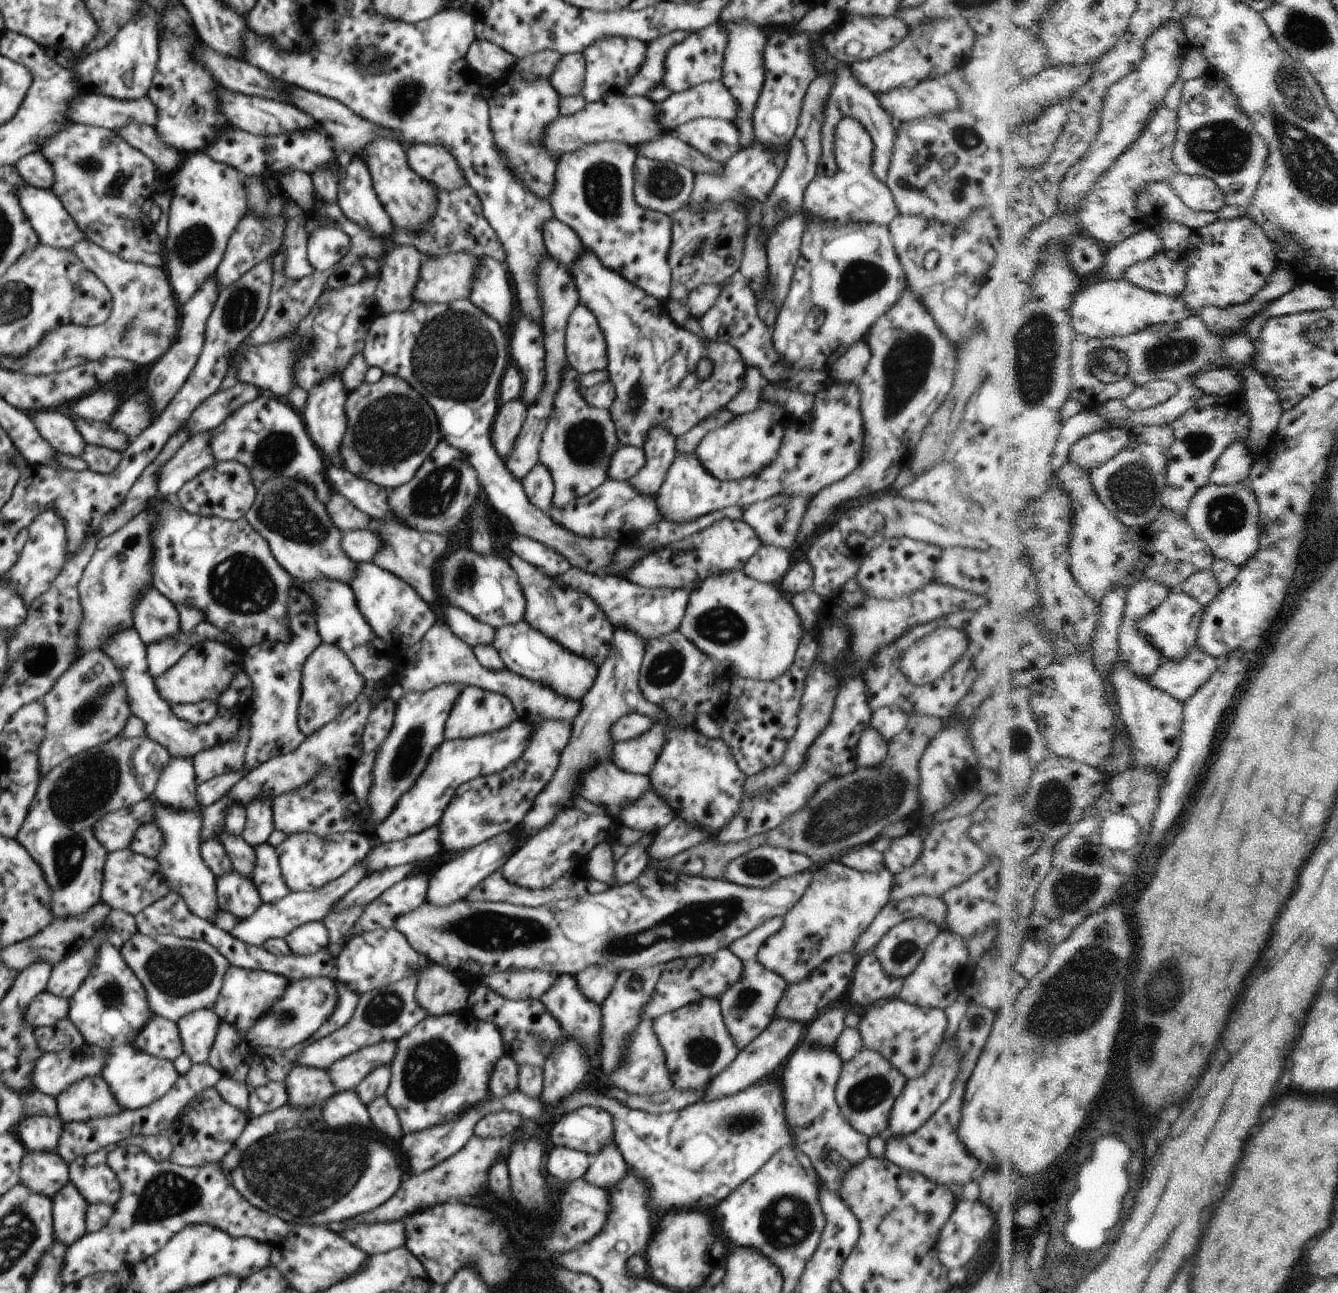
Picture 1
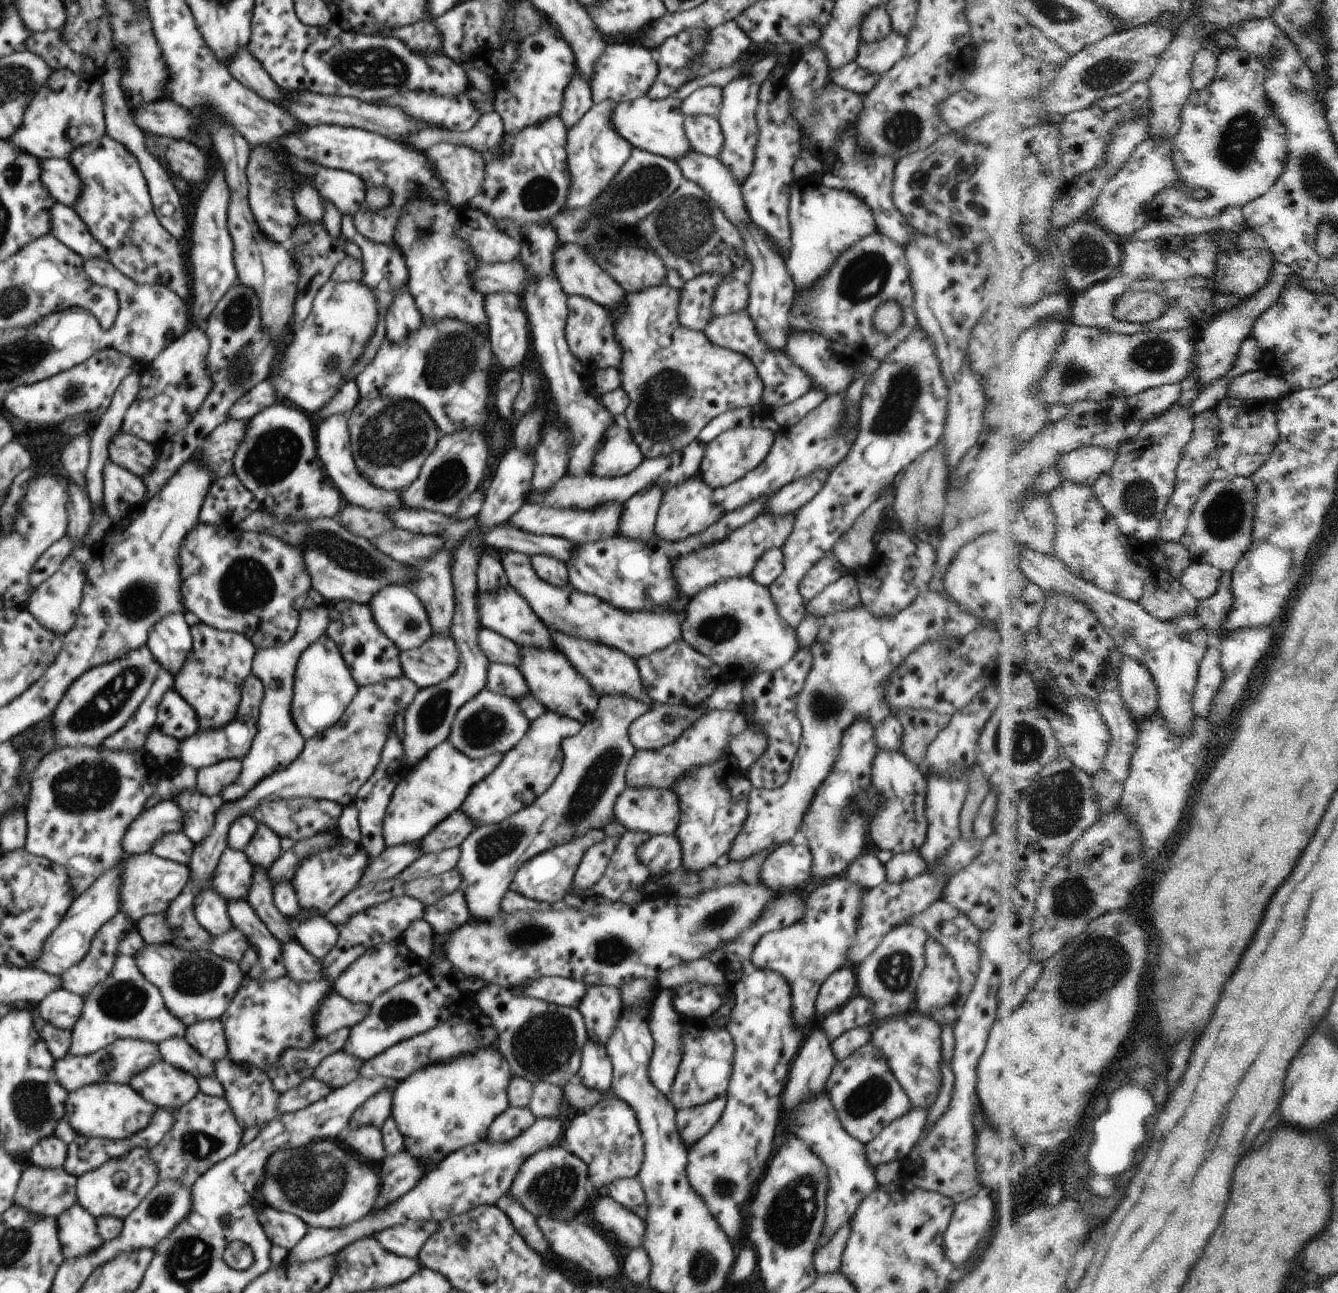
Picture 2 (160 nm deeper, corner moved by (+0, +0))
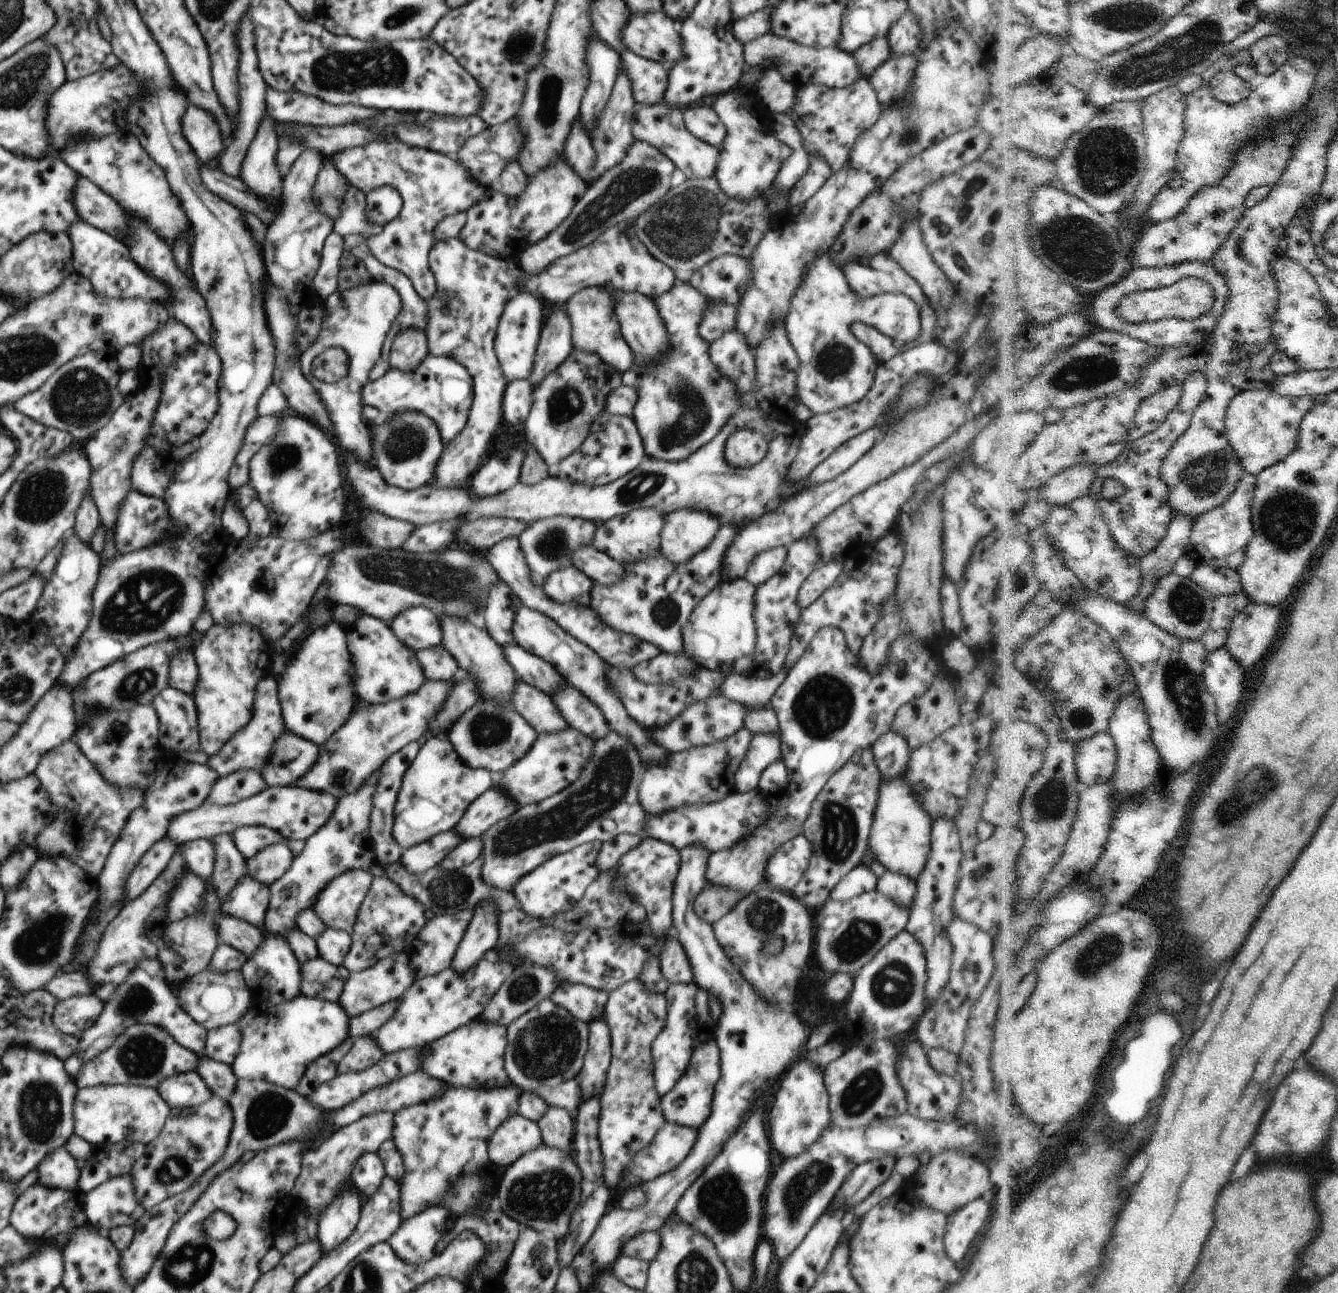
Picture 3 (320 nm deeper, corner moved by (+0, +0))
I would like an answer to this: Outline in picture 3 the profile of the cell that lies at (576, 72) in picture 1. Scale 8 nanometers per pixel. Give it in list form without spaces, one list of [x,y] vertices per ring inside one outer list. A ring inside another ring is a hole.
[[[580,116],[574,122],[574,126],[568,135],[565,150],[568,150],[568,154],[565,152],[567,163],[574,168],[574,172],[587,184],[587,188],[592,186],[597,181],[592,176],[597,154],[587,132],[583,129]]]

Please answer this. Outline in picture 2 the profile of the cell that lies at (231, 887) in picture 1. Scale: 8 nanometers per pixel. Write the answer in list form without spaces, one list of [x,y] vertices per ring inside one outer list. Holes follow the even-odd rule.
[[[246,900],[228,901],[228,914],[234,928],[238,929],[247,939],[247,946],[239,967],[243,970],[244,976],[250,981],[275,981],[287,975],[281,949],[281,942],[268,930],[268,927],[258,918],[258,915]]]

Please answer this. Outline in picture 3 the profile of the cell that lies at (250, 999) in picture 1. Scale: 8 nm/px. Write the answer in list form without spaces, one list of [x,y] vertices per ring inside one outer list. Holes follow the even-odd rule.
[[[302,994],[267,1009],[253,1000],[251,1008],[237,1022],[241,1028],[241,1045],[232,1070],[238,1079],[265,1080],[294,1089],[310,1064],[350,1038],[350,1019],[338,1003]]]

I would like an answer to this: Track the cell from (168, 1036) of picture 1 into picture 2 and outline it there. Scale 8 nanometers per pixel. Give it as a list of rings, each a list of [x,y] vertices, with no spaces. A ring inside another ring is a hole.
[[[172,1037],[158,1043],[163,1060],[173,1064],[197,1079],[214,1077],[214,1062],[202,1056],[186,1039]]]

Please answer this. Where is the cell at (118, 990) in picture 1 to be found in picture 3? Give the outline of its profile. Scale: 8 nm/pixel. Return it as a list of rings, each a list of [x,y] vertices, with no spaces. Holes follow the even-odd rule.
[[[144,960],[137,964],[134,972],[131,972],[103,1005],[104,1010],[97,1018],[96,1024],[81,1034],[76,1052],[64,1061],[66,1072],[72,1080],[77,1078],[77,1074],[84,1065],[108,1050],[116,1038],[127,1028],[139,1024],[153,1024],[162,1027],[172,1035],[178,1044],[199,1056],[202,1055],[208,1030],[183,1009],[179,998],[167,985],[162,965],[158,960]]]

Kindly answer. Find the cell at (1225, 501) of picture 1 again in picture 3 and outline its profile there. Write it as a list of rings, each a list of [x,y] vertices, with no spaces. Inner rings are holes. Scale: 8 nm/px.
[[[1252,473],[1246,474],[1240,481],[1239,488],[1226,505],[1211,513],[1203,514],[1194,524],[1187,556],[1198,566],[1212,565],[1215,567],[1230,567],[1236,570],[1242,568],[1247,561],[1247,550],[1256,536],[1253,506],[1258,490],[1259,478]]]

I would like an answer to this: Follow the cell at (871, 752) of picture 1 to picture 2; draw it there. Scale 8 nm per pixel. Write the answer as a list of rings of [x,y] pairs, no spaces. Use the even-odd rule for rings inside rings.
[[[878,749],[872,763],[871,780],[881,796],[881,805],[869,820],[869,839],[879,850],[888,850],[892,854],[918,851],[927,837],[927,778],[924,772],[901,751]]]

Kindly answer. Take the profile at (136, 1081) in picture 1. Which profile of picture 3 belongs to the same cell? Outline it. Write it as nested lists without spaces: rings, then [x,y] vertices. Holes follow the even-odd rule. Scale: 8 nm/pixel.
[[[196,1071],[164,1079],[156,1090],[171,1108],[193,1107],[214,1096]]]

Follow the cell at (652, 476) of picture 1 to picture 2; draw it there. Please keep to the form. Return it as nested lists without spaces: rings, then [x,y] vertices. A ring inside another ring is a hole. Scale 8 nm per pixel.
[[[657,486],[632,495],[623,504],[624,512],[620,518],[620,536],[632,540],[650,540],[654,534],[654,522],[658,514],[664,491]]]

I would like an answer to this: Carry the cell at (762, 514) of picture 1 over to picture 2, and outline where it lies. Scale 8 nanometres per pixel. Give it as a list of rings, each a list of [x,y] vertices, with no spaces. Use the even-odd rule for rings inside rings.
[[[818,469],[808,476],[790,482],[788,486],[774,494],[774,498],[768,502],[768,510],[774,514],[788,514],[802,508],[808,500],[812,500],[818,494],[828,474],[830,474],[828,469]]]

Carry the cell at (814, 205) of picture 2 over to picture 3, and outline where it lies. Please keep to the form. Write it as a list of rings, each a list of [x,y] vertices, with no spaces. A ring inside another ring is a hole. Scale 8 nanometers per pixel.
[[[828,254],[820,255],[820,262],[816,260],[812,266],[808,266],[808,274],[804,274],[803,280],[800,290],[796,292],[796,298],[792,298],[792,308],[783,323],[787,337],[800,358],[797,378],[800,402],[804,403],[813,415],[821,415],[858,402],[864,398],[874,382],[875,372],[880,362],[866,344],[854,337],[854,333],[850,329],[854,322],[864,322],[868,326],[873,326],[882,334],[890,336],[893,344],[900,347],[912,342],[919,335],[921,318],[915,302],[905,294],[882,293],[874,295],[872,298],[856,296],[850,290],[842,270],[830,262]]]

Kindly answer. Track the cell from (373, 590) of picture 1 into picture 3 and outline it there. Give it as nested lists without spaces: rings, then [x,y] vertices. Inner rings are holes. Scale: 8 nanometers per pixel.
[[[425,606],[405,610],[388,626],[399,641],[413,651],[432,648],[443,641],[440,616]]]

